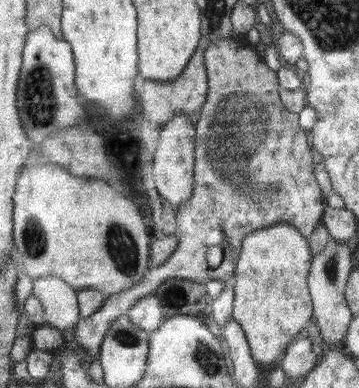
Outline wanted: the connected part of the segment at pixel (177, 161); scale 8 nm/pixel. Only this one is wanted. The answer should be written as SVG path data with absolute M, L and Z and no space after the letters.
M178 113L169 123L161 127L158 152L154 157L153 177L161 196L173 205L184 205L193 197L196 185L196 125L186 113Z

